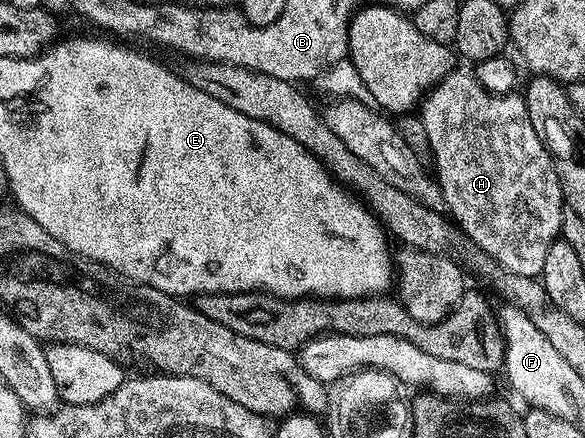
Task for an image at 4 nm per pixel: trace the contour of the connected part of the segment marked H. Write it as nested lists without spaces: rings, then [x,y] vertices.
[[[454,69],[449,72],[447,77],[441,79],[440,82],[434,84],[433,87],[430,88],[430,91],[424,96],[424,99],[422,100],[422,103],[420,104],[420,107],[419,107],[419,116],[427,132],[427,139],[430,145],[431,163],[434,163],[435,165],[435,169],[433,168],[433,171],[434,171],[435,178],[438,183],[438,187],[441,190],[442,202],[444,203],[444,206],[447,205],[450,211],[450,212],[448,211],[448,214],[452,217],[455,224],[460,228],[460,230],[462,231],[462,234],[465,235],[465,237],[470,242],[479,245],[479,247],[483,249],[483,251],[487,253],[488,256],[491,256],[492,259],[497,264],[507,269],[509,272],[516,273],[520,276],[531,276],[533,278],[538,278],[543,269],[544,258],[547,257],[547,251],[550,249],[554,241],[560,238],[560,231],[562,227],[562,217],[565,212],[565,206],[564,206],[564,199],[562,197],[562,186],[559,185],[559,177],[558,177],[558,173],[556,173],[555,171],[554,161],[550,157],[549,150],[547,150],[545,143],[538,136],[538,134],[535,131],[535,127],[531,123],[531,117],[530,117],[529,112],[527,111],[524,96],[521,96],[520,94],[517,94],[517,93],[510,93],[510,94],[503,94],[503,95],[496,95],[494,93],[490,93],[479,84],[479,82],[474,77],[474,74],[471,74],[470,72],[465,73],[463,71],[460,71],[460,69]]]

